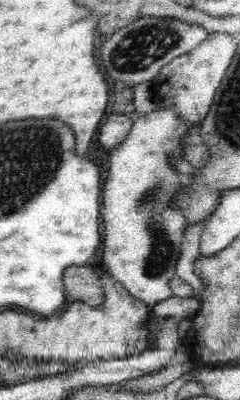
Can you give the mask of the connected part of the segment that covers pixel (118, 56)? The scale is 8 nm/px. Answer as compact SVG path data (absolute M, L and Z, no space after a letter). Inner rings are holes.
M142 17L107 37L102 46L102 66L115 82L122 80L127 86L134 87L153 78L162 66L177 56L196 48L208 35L206 28L199 24L188 24L170 17Z

